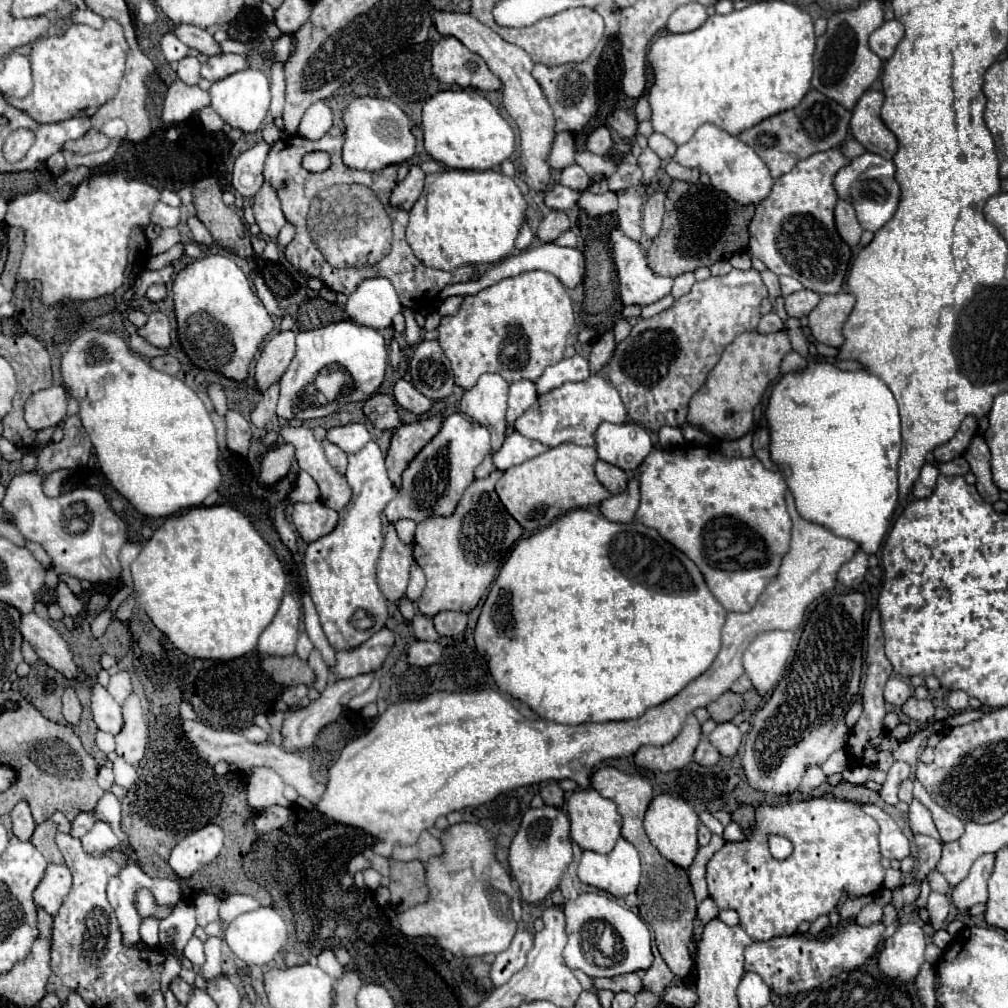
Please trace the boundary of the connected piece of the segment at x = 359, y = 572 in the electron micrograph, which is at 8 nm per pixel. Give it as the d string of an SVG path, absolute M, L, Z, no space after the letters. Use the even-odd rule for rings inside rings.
M369 441L359 453L348 456L345 477L353 489L353 499L339 511L339 525L329 535L309 543L303 557L311 599L319 613L323 633L335 651L351 651L351 647L359 647L359 643L365 643L375 631L385 627L389 615L387 599L377 587L375 563L383 545L381 515L385 505L397 495L397 489L387 477L383 453L375 441ZM359 609L373 621L369 629L357 625L355 615Z

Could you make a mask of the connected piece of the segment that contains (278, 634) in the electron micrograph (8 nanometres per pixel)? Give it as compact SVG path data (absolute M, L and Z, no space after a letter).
M285 593L277 615L259 637L259 647L257 647L259 653L293 655L299 637L299 617L301 617L299 603L289 593Z

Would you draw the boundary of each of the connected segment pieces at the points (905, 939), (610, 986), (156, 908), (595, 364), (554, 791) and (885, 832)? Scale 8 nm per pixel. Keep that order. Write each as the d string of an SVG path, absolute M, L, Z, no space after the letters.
M903 923L887 937L879 955L879 967L887 977L911 981L917 977L921 963L925 961L925 933L919 923Z
M625 973L625 975L611 977L611 979L591 979L591 983L595 985L595 989L607 989L613 993L627 991L627 993L635 995L641 991L641 981L635 973Z
M137 891L137 895L135 895L135 905L137 905L137 911L139 911L141 919L147 919L147 917L165 919L165 917L169 917L169 915L173 913L173 909L175 909L175 905L159 905L149 891Z
M605 331L591 349L591 357L589 357L591 373L597 373L611 359L613 349L615 349L615 335L613 331Z
M551 781L549 785L545 785L541 789L541 797L543 797L545 805L553 805L553 807L561 807L563 805L563 791L555 781Z
M861 805L863 811L867 811L881 827L879 843L881 843L881 855L887 859L905 859L909 855L909 841L903 835L901 827L879 807L875 805Z

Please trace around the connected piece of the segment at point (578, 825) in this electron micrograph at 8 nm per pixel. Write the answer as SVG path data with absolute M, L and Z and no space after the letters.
M595 789L575 791L567 801L567 811L571 819L571 839L585 851L609 853L615 847L615 841L621 835L621 815L617 813L617 805L611 799L601 797Z

